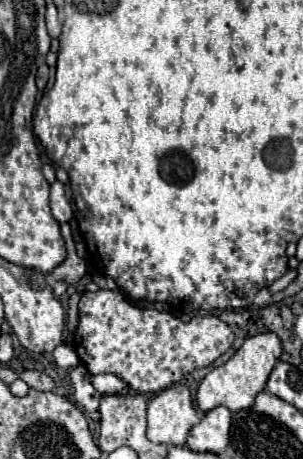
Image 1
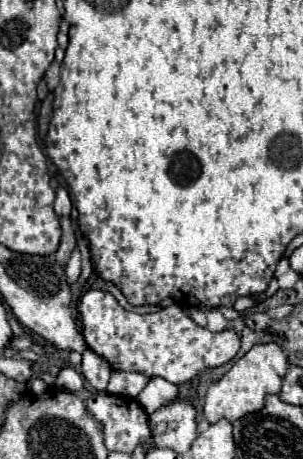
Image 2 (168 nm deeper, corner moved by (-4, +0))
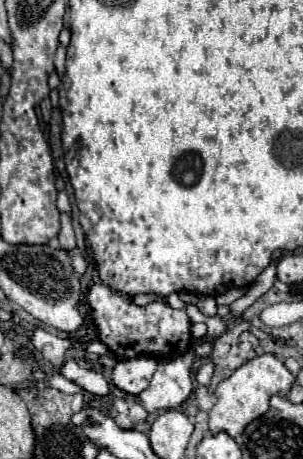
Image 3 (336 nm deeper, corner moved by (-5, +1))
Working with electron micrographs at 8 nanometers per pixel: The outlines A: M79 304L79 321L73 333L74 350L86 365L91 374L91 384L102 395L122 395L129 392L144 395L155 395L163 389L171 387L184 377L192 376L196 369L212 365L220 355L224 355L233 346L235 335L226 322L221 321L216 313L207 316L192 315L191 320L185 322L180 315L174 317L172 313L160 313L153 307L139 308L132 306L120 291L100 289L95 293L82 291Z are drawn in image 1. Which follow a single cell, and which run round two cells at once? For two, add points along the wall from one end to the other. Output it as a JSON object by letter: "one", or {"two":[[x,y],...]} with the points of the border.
{"A":{"two":[[91,376],[93,374],[110,372],[117,374],[131,391]]}}

